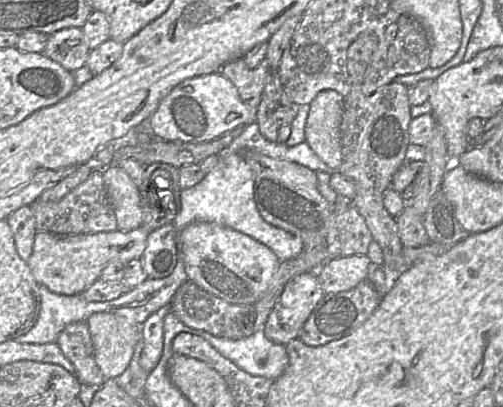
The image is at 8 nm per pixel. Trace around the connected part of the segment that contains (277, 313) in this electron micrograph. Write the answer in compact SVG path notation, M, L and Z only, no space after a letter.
M315 273L293 277L284 287L264 324L264 334L276 344L286 345L300 331L324 292Z

